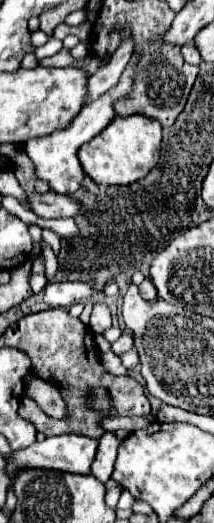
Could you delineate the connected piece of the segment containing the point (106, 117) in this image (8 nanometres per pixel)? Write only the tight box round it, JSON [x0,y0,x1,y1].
[24,53,138,195]

